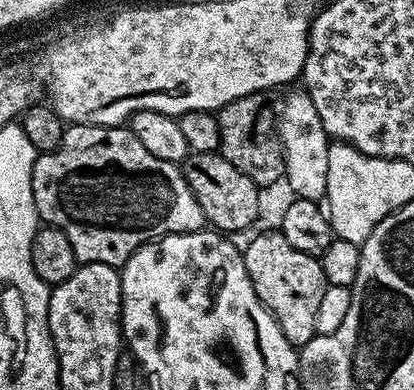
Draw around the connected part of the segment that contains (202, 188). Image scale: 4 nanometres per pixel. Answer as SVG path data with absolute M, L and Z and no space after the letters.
M220 152L190 153L179 168L187 187L191 187L206 222L214 230L225 235L234 235L233 233L247 228L256 219L257 212L261 209L262 190L251 179L247 179L247 175L239 171L239 167L231 167L231 163L227 163Z

